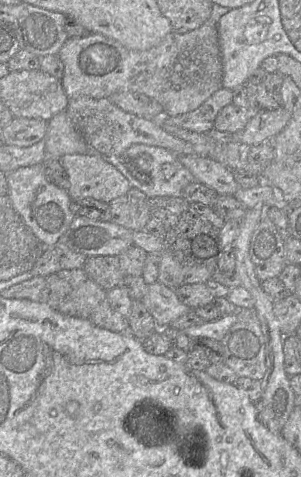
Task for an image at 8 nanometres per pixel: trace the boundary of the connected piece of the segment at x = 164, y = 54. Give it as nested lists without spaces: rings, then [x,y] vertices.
[[[211,18],[190,32],[172,31],[159,45],[145,51],[130,50],[102,34],[88,33],[83,37],[68,38],[57,55],[64,65],[61,84],[69,99],[79,96],[102,99],[117,92],[138,92],[160,103],[165,116],[176,116],[197,109],[222,87],[223,65],[218,41],[218,22]]]

